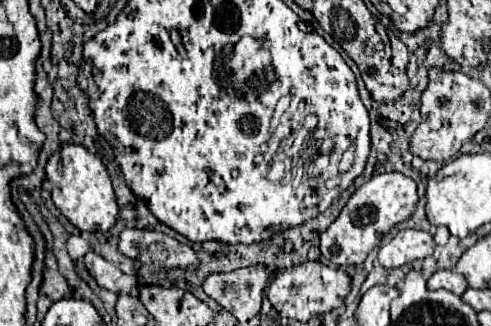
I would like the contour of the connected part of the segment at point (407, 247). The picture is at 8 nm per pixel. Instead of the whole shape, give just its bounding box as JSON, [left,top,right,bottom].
[379,229,433,269]

